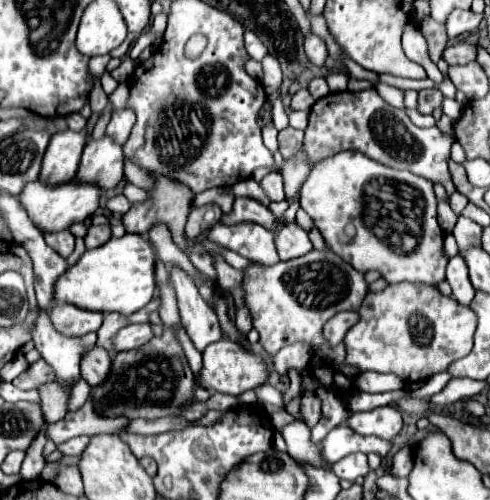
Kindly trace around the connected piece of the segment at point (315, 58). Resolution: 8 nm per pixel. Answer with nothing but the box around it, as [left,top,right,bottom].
[304,35,328,67]

